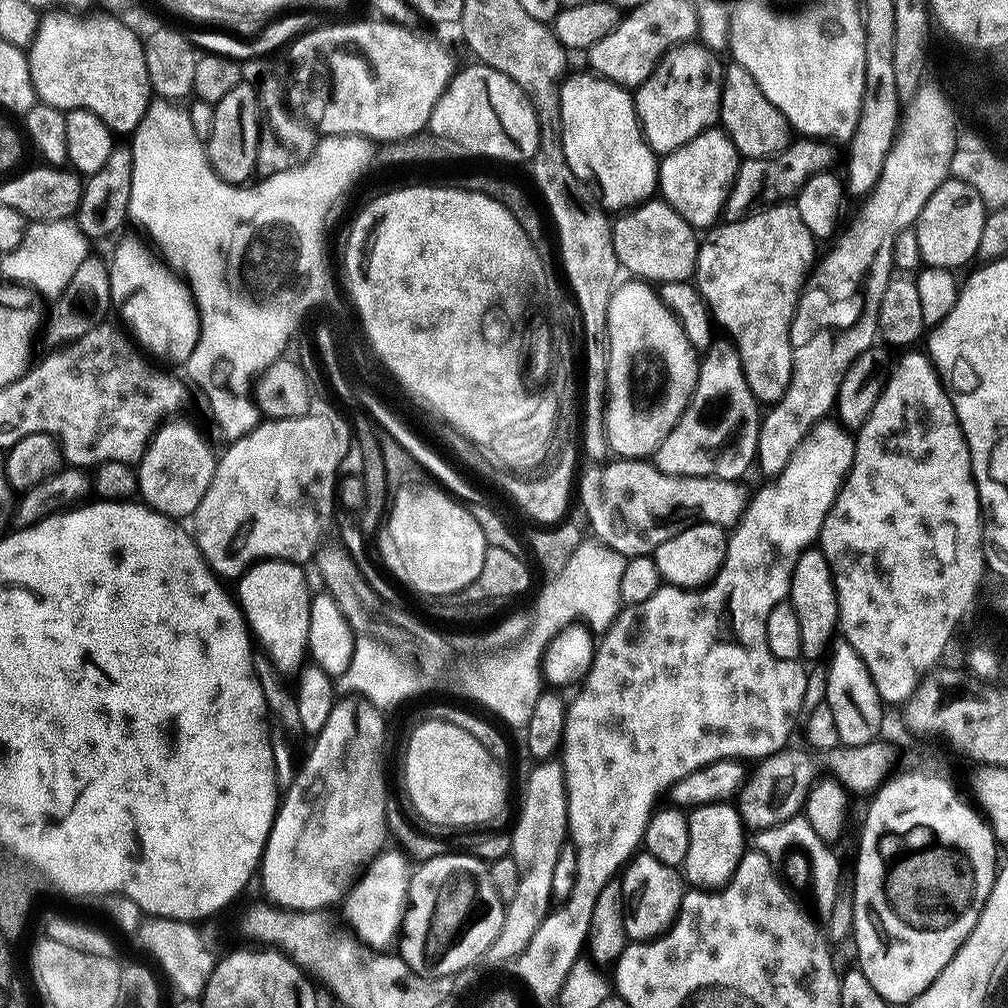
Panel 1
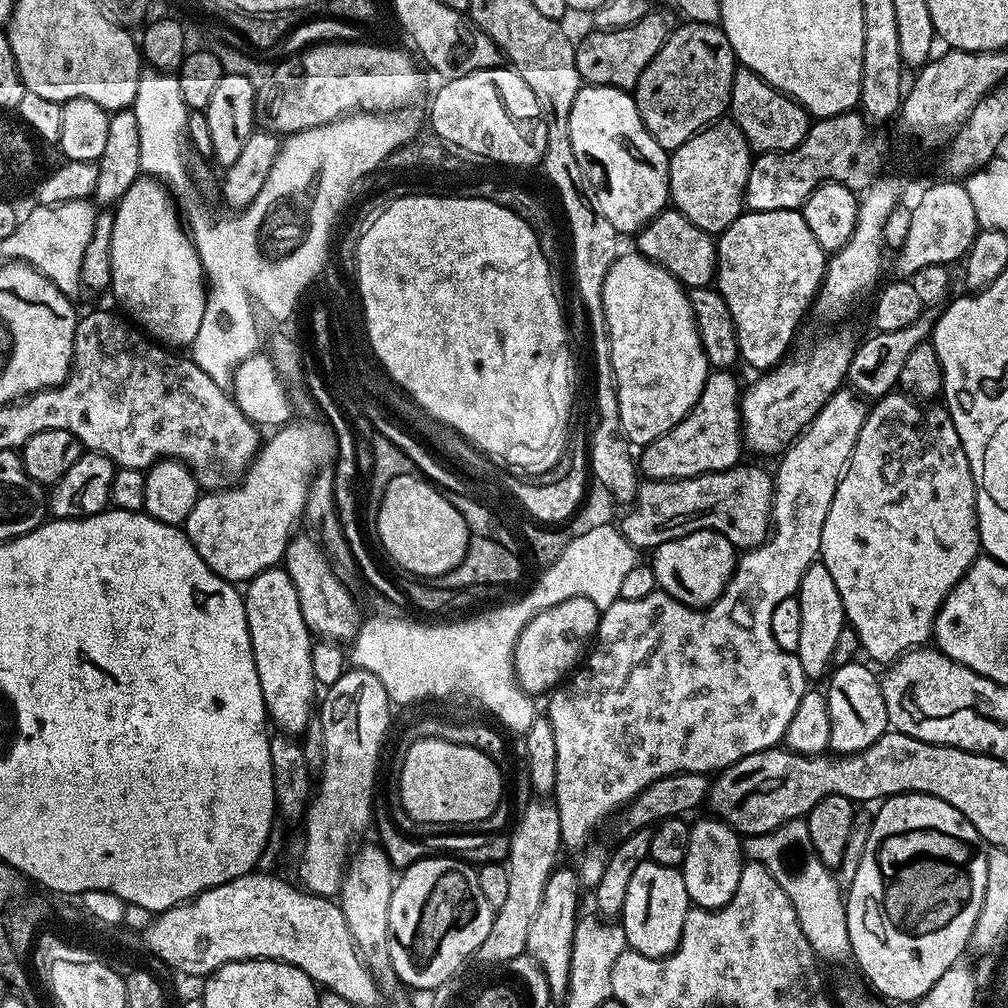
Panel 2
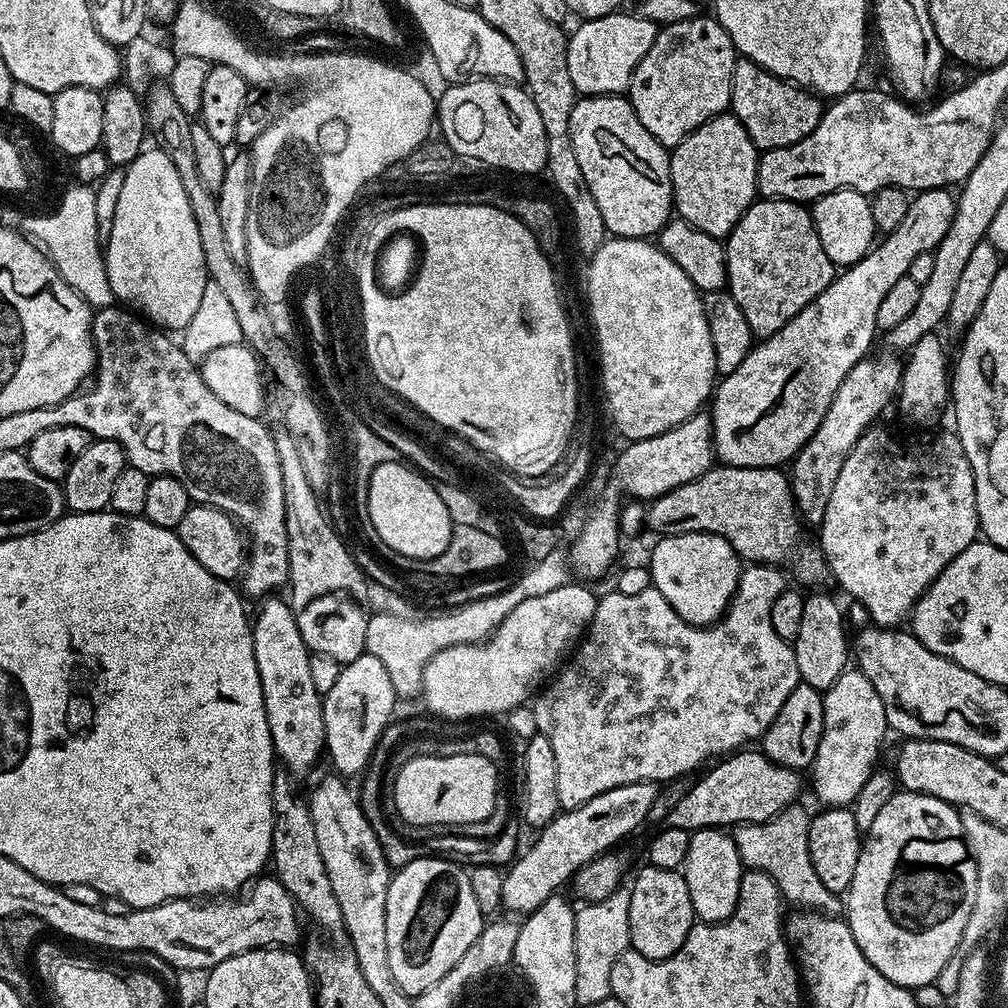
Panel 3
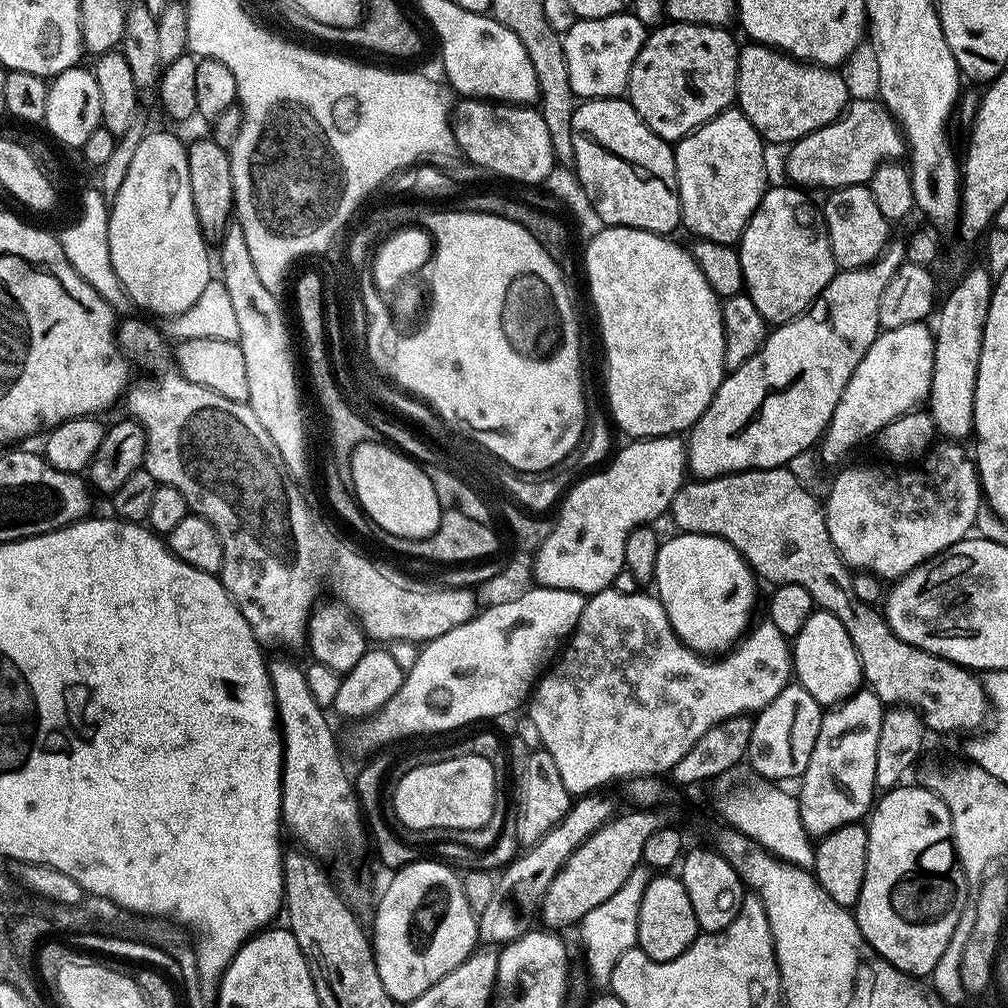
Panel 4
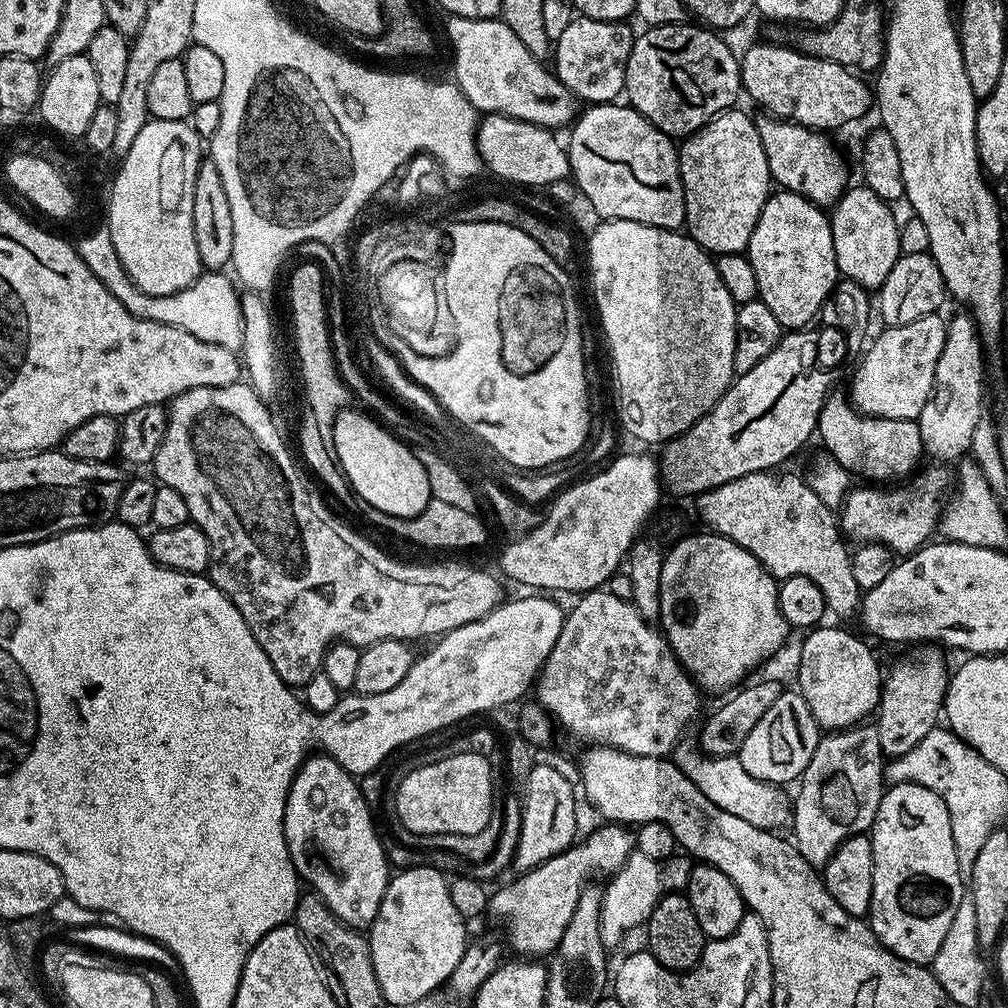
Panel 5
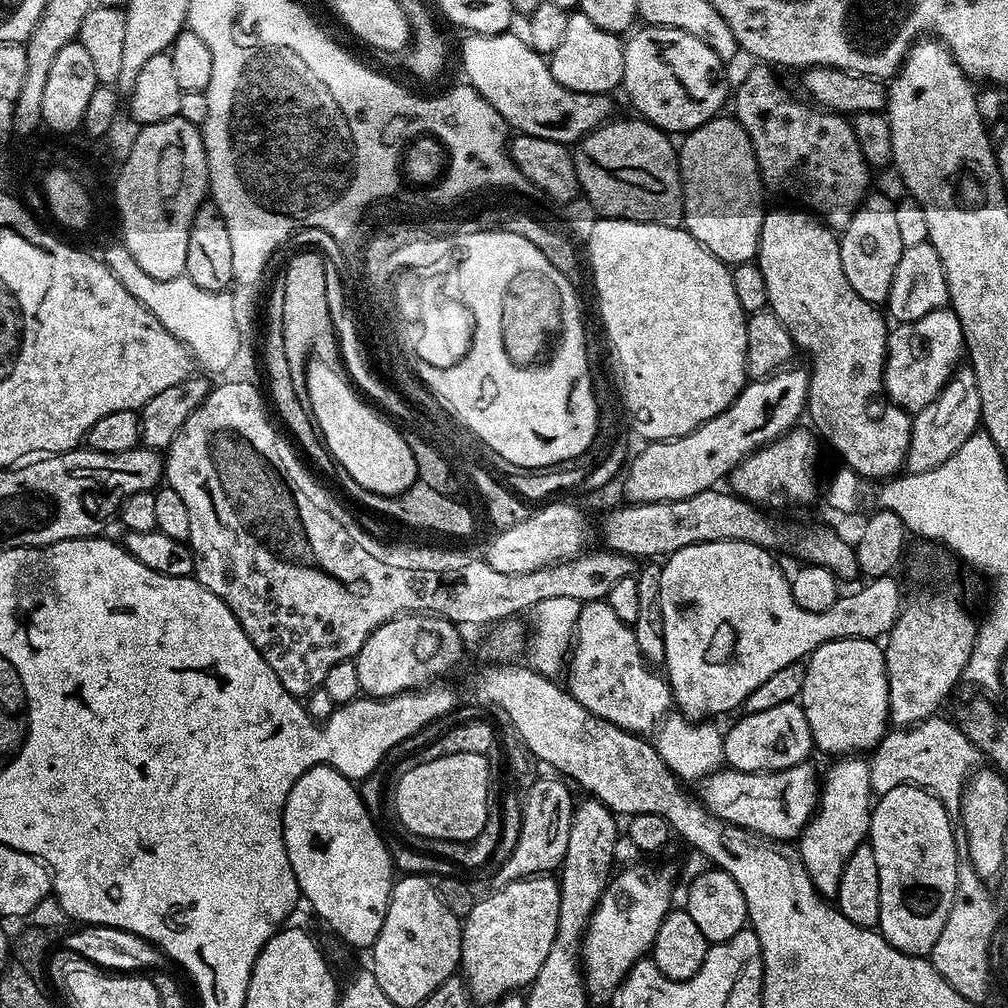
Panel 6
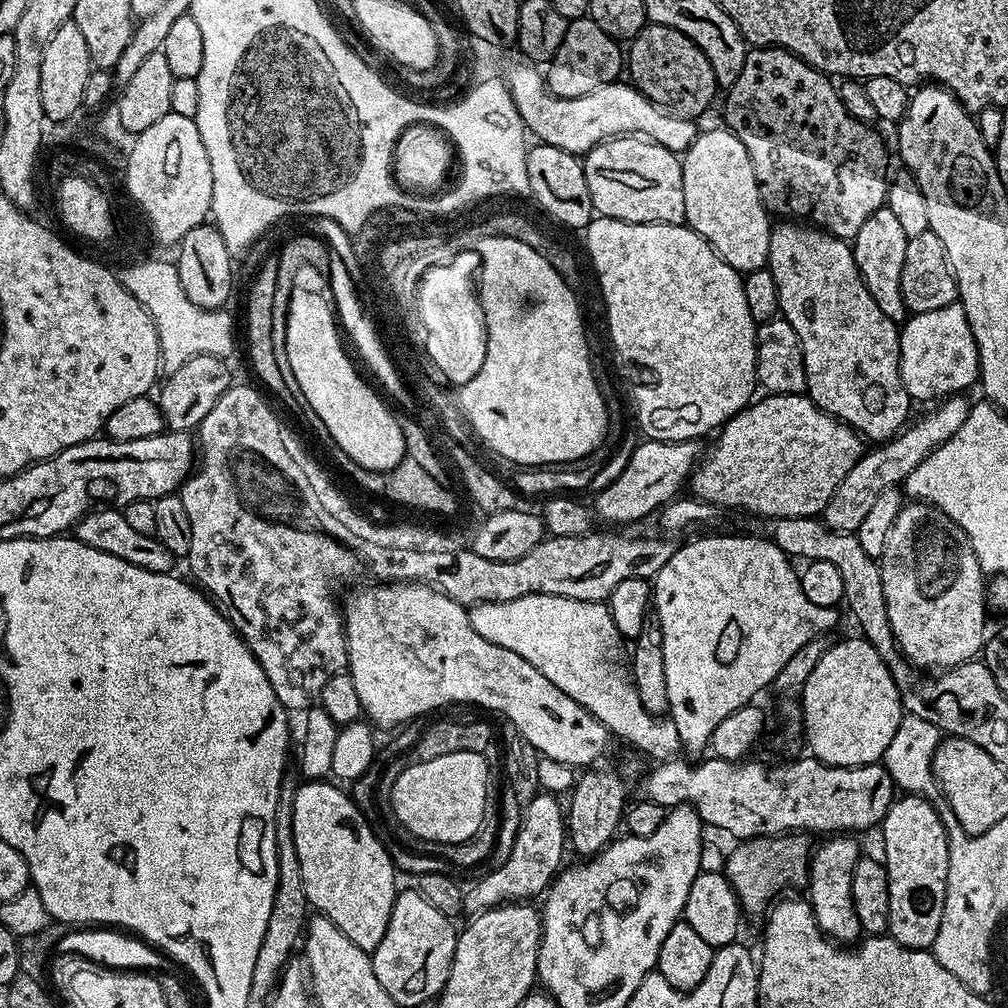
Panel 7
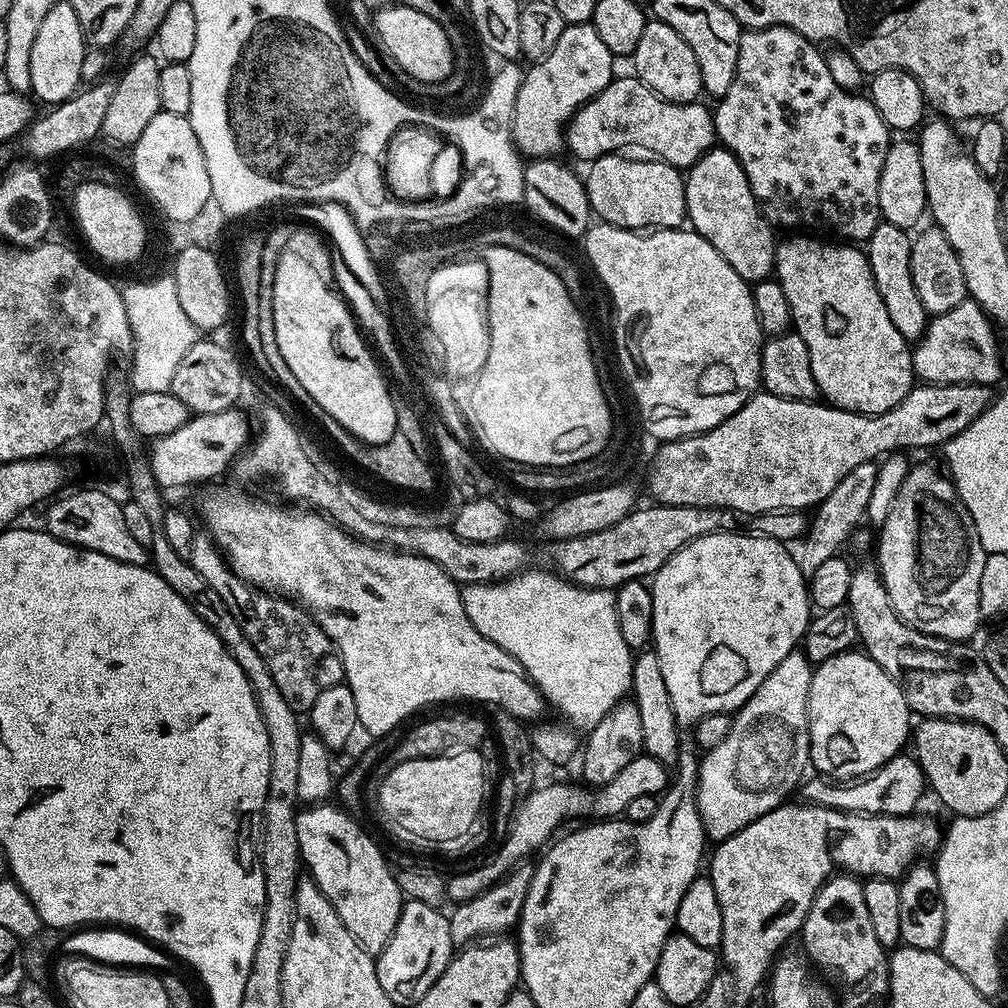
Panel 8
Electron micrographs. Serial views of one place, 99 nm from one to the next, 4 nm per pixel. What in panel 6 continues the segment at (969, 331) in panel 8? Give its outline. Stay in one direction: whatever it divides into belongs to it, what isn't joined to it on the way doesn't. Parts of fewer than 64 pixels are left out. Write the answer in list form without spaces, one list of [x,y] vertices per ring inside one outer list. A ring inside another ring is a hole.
[[[951,307],[939,308],[918,322],[896,324],[888,334],[888,357],[884,363],[884,391],[909,414],[921,412],[946,386],[953,372],[961,367],[964,335]]]

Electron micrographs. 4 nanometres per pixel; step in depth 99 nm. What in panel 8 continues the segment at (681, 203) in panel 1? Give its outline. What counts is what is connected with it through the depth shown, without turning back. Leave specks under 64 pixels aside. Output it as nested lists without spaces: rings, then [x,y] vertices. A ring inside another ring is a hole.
[[[713,146],[709,152],[702,154],[698,162],[687,169],[684,176],[684,193],[686,194],[686,210],[688,211],[686,220],[690,225],[691,231],[697,232],[744,280],[755,282],[757,280],[766,280],[773,275],[776,267],[776,245],[778,243],[777,233],[773,225],[768,223],[768,219],[761,212],[754,194],[750,190],[750,182],[738,162],[734,153],[723,146]]]

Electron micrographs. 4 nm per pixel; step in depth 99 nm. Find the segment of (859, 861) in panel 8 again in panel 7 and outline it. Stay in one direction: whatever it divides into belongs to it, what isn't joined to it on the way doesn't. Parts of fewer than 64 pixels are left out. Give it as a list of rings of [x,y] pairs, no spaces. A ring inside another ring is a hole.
[[[785,834],[782,836],[753,836],[750,840],[741,840],[735,846],[736,849],[727,853],[723,873],[732,883],[732,889],[736,897],[740,899],[741,909],[752,916],[767,913],[770,905],[788,888],[788,884],[808,883],[808,869],[810,867],[810,847],[808,848],[809,837],[804,834]]]

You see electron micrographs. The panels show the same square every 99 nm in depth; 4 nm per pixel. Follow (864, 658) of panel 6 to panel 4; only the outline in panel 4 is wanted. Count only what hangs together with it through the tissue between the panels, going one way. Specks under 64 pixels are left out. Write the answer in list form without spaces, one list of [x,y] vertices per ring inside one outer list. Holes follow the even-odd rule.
[[[823,610],[812,611],[810,618],[806,618],[806,626],[802,626],[802,630],[794,637],[791,650],[795,683],[802,685],[806,694],[810,694],[810,698],[814,698],[821,706],[838,705],[861,691],[864,675],[854,642],[850,642],[846,626],[842,626],[834,614]]]

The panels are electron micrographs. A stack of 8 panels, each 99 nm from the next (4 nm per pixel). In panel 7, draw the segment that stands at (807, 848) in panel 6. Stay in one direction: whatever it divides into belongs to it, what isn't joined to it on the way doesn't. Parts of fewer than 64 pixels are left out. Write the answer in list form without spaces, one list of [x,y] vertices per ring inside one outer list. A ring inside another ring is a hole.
[[[832,834],[820,849],[810,856],[807,899],[812,906],[812,916],[818,922],[820,931],[833,941],[848,946],[861,939],[862,933],[858,914],[854,914],[854,898],[850,894],[850,882],[854,878],[854,866],[860,861],[862,849],[859,839],[848,834]]]

